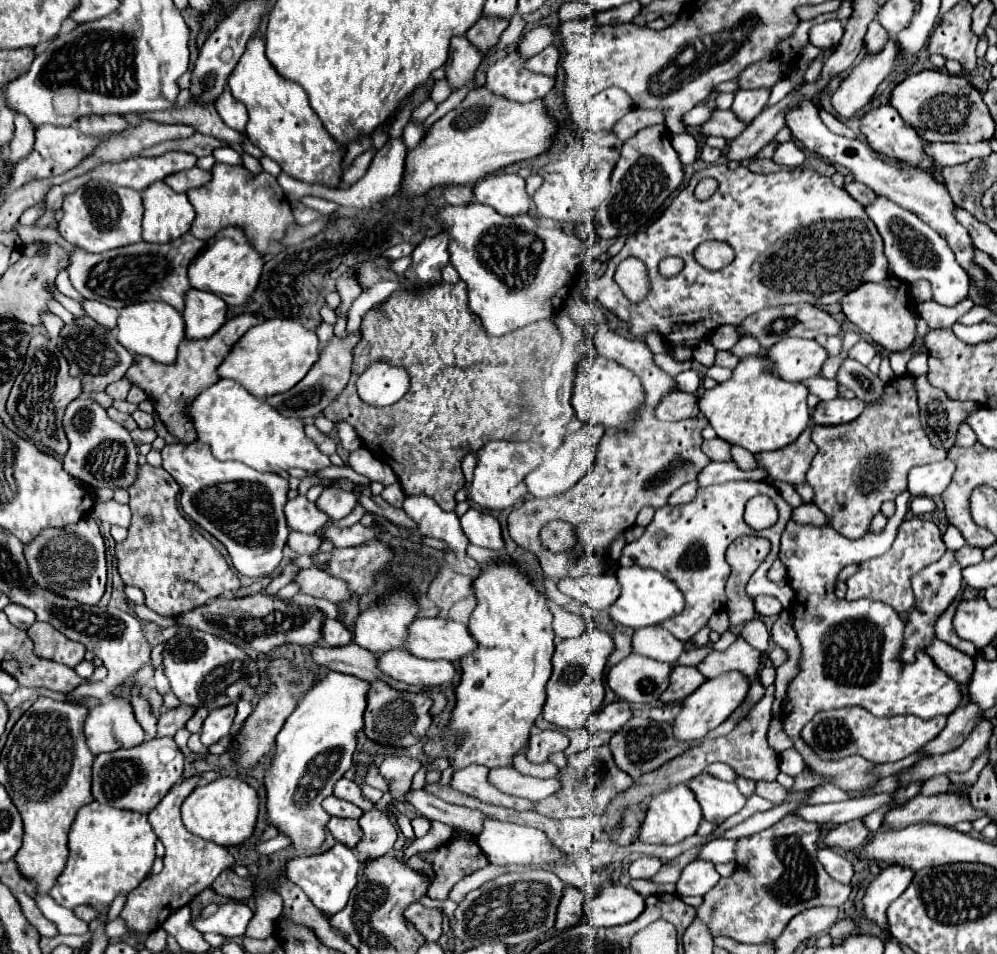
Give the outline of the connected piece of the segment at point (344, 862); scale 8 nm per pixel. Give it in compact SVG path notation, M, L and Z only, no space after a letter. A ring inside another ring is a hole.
M337 842L327 852L291 858L287 862L287 878L291 882L295 882L297 886L301 886L303 892L313 900L313 904L317 908L321 908L327 918L331 918L333 914L337 914L339 910L345 908L345 904L349 900L349 894L351 894L351 890L357 884L357 876L355 874L359 874L359 868L361 868L361 864L359 864L355 852L351 852L347 846Z

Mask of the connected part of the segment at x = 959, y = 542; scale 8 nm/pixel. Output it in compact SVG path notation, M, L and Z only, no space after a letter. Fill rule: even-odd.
M947 526L945 534L943 534L943 540L945 540L949 550L959 550L959 548L965 546L965 540L963 540L961 532L957 528L953 528L953 526Z

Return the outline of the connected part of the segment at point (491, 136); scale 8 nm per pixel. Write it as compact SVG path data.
M475 88L471 90L465 100L447 112L441 120L437 120L421 138L421 142L407 152L405 158L405 174L401 182L401 194L405 198L415 198L415 196L425 196L431 188L441 188L441 186L457 186L457 184L473 184L487 174L493 174L509 164L515 164L519 160L529 160L539 156L541 152L547 152L551 142L553 132L557 130L555 122L549 118L543 100L533 100L533 102L511 102L507 98L499 98L489 94L489 90Z

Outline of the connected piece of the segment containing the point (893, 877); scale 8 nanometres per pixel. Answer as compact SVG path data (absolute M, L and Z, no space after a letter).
M887 866L867 888L863 898L865 914L881 928L887 930L887 908L889 904L907 890L909 882L913 880L913 870L905 870L903 866Z

